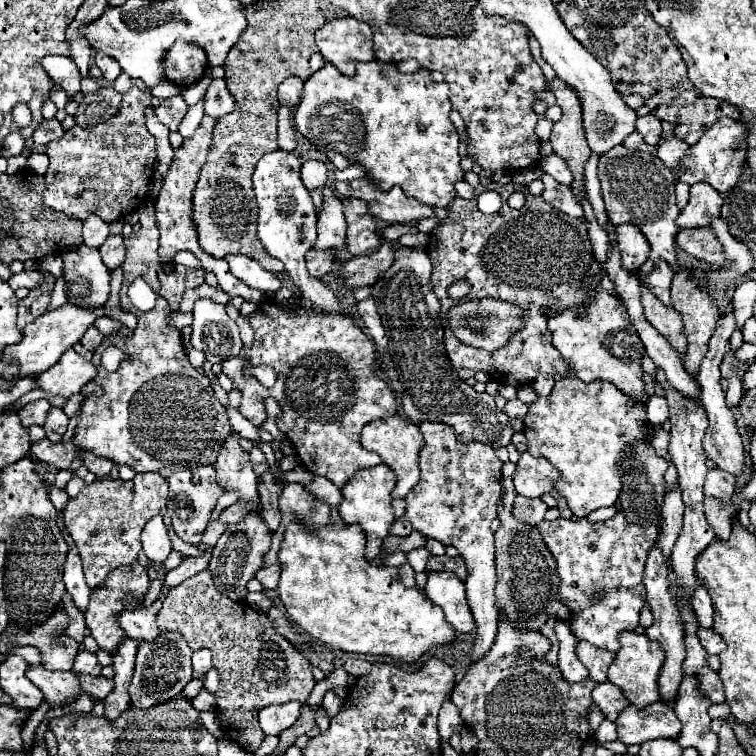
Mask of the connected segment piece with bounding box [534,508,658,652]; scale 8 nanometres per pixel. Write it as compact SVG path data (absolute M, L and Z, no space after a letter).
M622 508L606 522L588 522L586 518L554 522L542 520L534 526L542 542L556 560L560 576L558 598L570 610L568 626L578 640L586 640L598 648L616 652L620 648L618 634L638 626L640 608L646 602L642 574L650 548L656 542L658 526L640 526L628 522Z

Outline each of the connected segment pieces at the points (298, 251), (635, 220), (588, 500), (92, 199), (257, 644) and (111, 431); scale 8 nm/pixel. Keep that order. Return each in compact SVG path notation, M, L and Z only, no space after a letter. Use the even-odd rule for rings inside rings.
M268 152L264 154L254 170L254 190L256 200L260 208L258 218L258 238L262 246L268 250L268 254L284 264L284 270L292 278L292 282L298 286L302 296L310 300L320 310L340 310L340 302L336 294L322 282L308 274L306 270L306 252L316 242L316 208L312 204L312 198L308 190L304 190L304 184L300 180L300 160L294 152Z
M622 144L600 154L598 180L602 186L602 198L608 218L614 226L630 222L646 236L652 252L650 258L662 258L670 266L676 266L676 218L680 214L674 196L676 176L660 162L656 154L640 154L624 148Z
M562 378L554 384L556 392L546 398L538 398L524 418L524 434L528 438L528 452L532 456L544 456L556 470L560 472L554 490L566 500L574 516L588 516L592 510L614 506L618 500L618 492L622 486L622 470L620 460L626 450L642 440L648 440L650 422L646 416L646 406L640 402L632 402L632 398L624 398L616 386L608 382L582 382L578 378Z
M130 88L124 92L122 106L116 116L112 116L108 122L98 124L94 128L80 128L74 126L68 130L62 138L52 140L46 144L46 156L50 158L50 166L46 170L46 190L42 194L42 200L48 208L68 214L70 218L86 220L90 214L100 216L104 222L114 222L124 218L126 214L132 214L140 200L148 194L148 188L152 184L152 154L156 154L156 142L154 136L146 130L146 108L156 108L160 104L158 98L146 94L146 90Z
M202 570L200 574L188 578L188 582L182 582L180 586L172 588L166 600L162 602L156 622L158 622L160 632L180 632L194 652L202 648L208 648L212 652L212 666L218 670L218 678L220 678L220 686L214 694L220 728L224 736L232 738L246 752L254 752L264 738L264 732L260 730L260 724L258 724L258 710L270 704L278 704L278 702L290 702L290 700L304 702L308 700L316 684L312 676L312 664L284 636L276 634L268 616L262 612L256 612L246 602L232 602L230 598L220 596L214 588L212 574L208 570Z
M150 200L138 208L138 218L140 230L124 238L126 260L122 264L124 282L120 288L120 306L138 316L138 326L132 338L106 336L94 350L92 362L98 368L94 382L102 386L104 396L88 396L84 400L74 440L80 450L106 456L116 464L128 464L136 472L156 472L168 478L176 470L216 464L216 454L220 454L220 446L224 446L232 426L226 408L214 396L210 380L192 368L180 330L168 324L172 310L166 298L158 296L150 312L138 312L128 300L128 288L138 276L144 278L154 292L160 290L158 228L154 222L154 204ZM108 346L116 346L132 356L124 360L116 372L106 372L100 366L100 354Z

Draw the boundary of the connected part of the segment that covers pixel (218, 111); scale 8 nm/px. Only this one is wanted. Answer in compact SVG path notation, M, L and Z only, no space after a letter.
M212 80L206 96L204 96L204 114L212 118L222 118L224 114L230 114L234 110L236 102L230 96L224 80Z

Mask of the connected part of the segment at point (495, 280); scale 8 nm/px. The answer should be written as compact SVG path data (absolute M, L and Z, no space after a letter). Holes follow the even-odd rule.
M480 184L472 200L454 198L446 208L448 216L440 220L440 224L430 232L426 254L430 256L434 266L432 286L434 294L442 302L442 316L446 316L452 302L458 302L448 298L450 284L458 280L466 280L470 284L468 298L494 296L520 308L524 306L524 330L514 334L510 344L496 352L464 346L452 334L445 319L442 319L446 354L462 380L468 380L482 370L490 376L490 380L498 384L512 384L518 388L532 384L540 372L560 376L568 372L568 364L552 346L552 334L546 328L546 320L552 312L582 306L582 302L594 292L580 288L580 280L586 278L592 262L586 220L562 214L554 206L546 204L542 196L536 198L528 190L524 190L526 206L522 210L512 210L506 200L516 190L518 186L514 184ZM484 190L496 190L502 196L502 208L492 216L482 214L476 204L478 196Z

